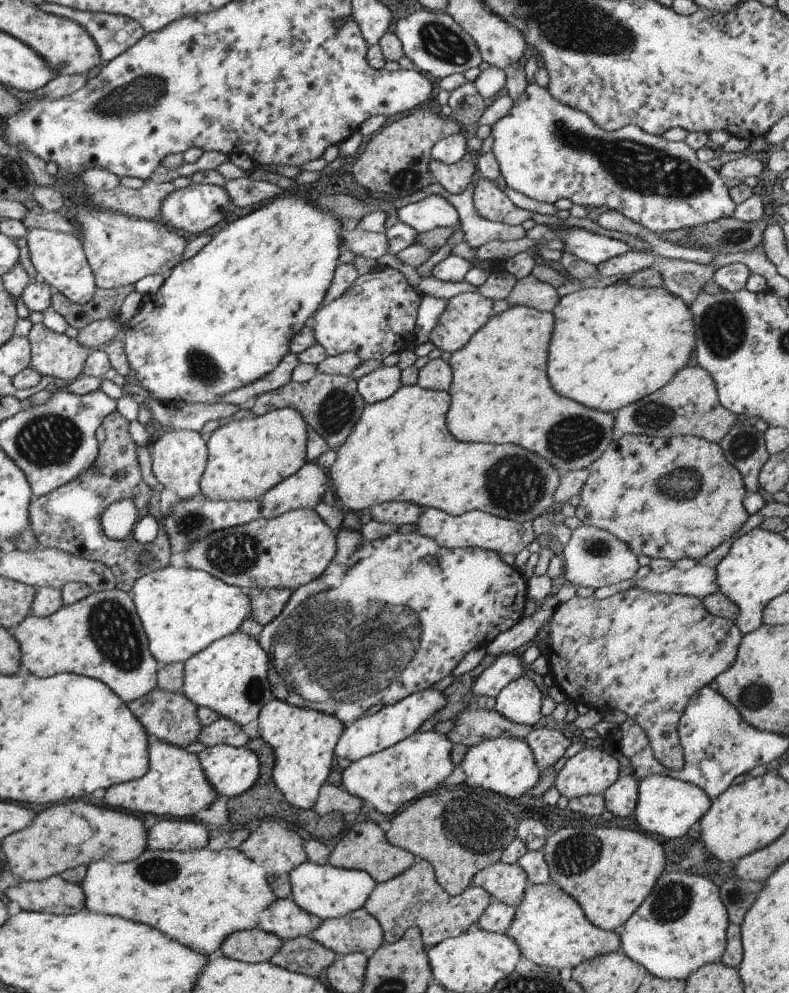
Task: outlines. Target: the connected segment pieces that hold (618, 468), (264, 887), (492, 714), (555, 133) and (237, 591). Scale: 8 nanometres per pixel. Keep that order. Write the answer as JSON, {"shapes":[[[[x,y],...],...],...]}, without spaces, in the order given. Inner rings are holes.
{"shapes":[[[[625,435],[621,438],[614,439],[609,446],[602,452],[602,455],[592,462],[587,468],[588,477],[585,479],[584,485],[580,490],[579,504],[575,516],[582,522],[583,525],[595,527],[609,532],[609,534],[617,540],[620,540],[625,546],[637,557],[647,556],[650,559],[667,559],[670,563],[675,563],[676,560],[686,558],[698,561],[708,552],[711,552],[715,546],[721,542],[727,542],[749,516],[741,500],[747,495],[742,483],[742,476],[739,471],[725,460],[722,450],[718,443],[707,442],[705,439],[694,437],[693,435],[677,435],[676,437],[648,437],[647,435]]],[[[203,847],[189,852],[147,850],[137,860],[125,864],[95,861],[86,867],[86,875],[79,884],[85,895],[84,906],[87,906],[85,909],[101,914],[117,914],[121,918],[153,926],[171,940],[203,956],[216,954],[221,943],[232,933],[257,927],[262,912],[278,898],[269,884],[266,870],[260,864],[249,860],[249,857],[238,848],[212,851]],[[199,902],[203,904],[209,902],[209,910],[203,910],[205,914],[199,910],[201,908]]],[[[476,704],[452,720],[456,722],[457,726],[445,735],[451,744],[462,743],[468,747],[476,745],[482,740],[497,737],[523,739],[527,733],[533,730],[531,726],[517,724],[503,718],[494,709],[485,711]]],[[[535,83],[526,85],[523,92],[517,98],[514,98],[509,113],[501,115],[499,118],[495,117],[490,122],[490,128],[493,137],[491,152],[494,154],[497,166],[499,166],[499,172],[503,176],[507,187],[512,188],[515,192],[519,192],[519,194],[533,198],[533,200],[553,204],[559,198],[568,198],[572,204],[579,204],[579,206],[585,208],[589,205],[606,206],[609,210],[620,212],[626,219],[632,220],[654,233],[677,230],[683,227],[694,227],[698,224],[731,217],[734,213],[736,204],[728,195],[729,184],[720,176],[716,168],[697,160],[695,151],[689,148],[683,141],[668,141],[662,135],[650,135],[635,125],[625,125],[612,131],[600,129],[583,111],[555,100],[550,95],[548,87],[543,88],[542,86],[537,86]]],[[[167,565],[165,568],[140,576],[131,587],[129,596],[132,598],[135,612],[146,634],[149,652],[156,662],[163,664],[185,662],[189,657],[207,648],[214,640],[238,631],[241,622],[251,616],[249,595],[245,590],[235,585],[225,584],[205,571],[188,566],[175,568]]]]}

